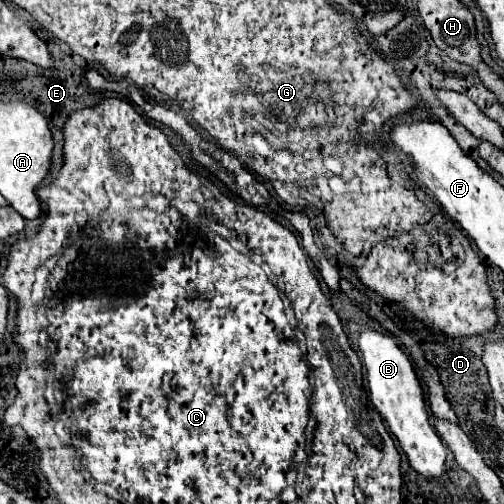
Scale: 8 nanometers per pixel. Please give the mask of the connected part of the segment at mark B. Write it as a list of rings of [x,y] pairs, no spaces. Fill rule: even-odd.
[[[371,327],[361,329],[359,351],[363,353],[363,365],[367,369],[367,383],[371,393],[369,397],[379,415],[389,425],[391,433],[397,437],[403,453],[409,459],[409,465],[425,477],[441,475],[445,471],[445,445],[437,435],[433,423],[429,421],[423,401],[423,389],[409,357],[401,351],[401,347],[395,343],[391,335],[385,335]]]

